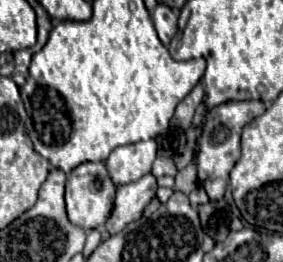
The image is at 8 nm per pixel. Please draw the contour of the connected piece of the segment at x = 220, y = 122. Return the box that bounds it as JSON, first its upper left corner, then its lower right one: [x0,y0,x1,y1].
[198,101,266,201]

